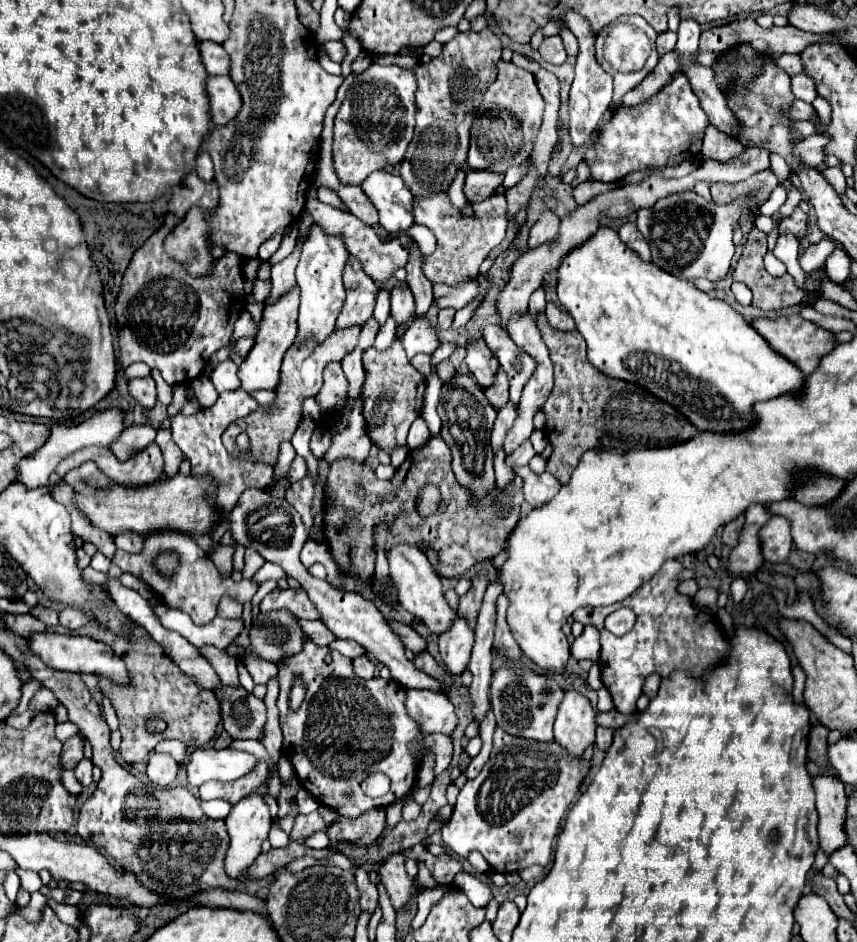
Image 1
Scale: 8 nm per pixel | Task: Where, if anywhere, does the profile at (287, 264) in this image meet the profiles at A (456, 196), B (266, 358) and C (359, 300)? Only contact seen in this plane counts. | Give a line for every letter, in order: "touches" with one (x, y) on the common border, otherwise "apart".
A: apart
B: touches (281, 296)
C: apart

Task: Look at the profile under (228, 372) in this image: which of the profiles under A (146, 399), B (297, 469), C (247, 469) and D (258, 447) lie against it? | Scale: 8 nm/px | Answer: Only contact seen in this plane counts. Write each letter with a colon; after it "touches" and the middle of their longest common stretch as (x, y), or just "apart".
A: apart
B: apart
C: touches (229, 389)
D: apart

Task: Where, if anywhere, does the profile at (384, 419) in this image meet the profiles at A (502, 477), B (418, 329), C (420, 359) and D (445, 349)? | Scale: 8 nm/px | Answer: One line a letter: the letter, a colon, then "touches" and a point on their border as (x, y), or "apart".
A: apart
B: touches (403, 349)
C: touches (417, 369)
D: apart

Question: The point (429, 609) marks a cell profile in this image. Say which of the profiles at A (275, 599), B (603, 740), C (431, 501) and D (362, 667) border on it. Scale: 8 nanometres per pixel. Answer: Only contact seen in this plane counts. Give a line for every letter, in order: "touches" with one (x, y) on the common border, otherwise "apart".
A: apart
B: apart
C: apart
D: apart

